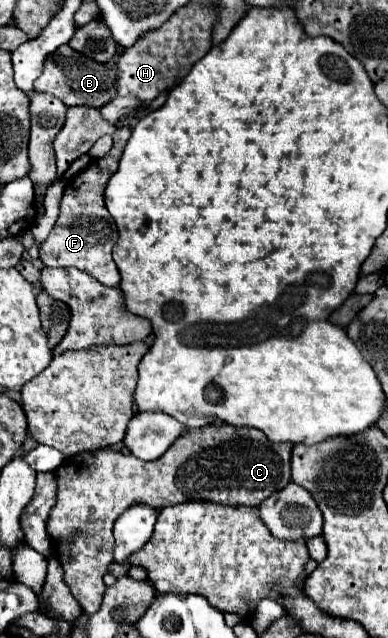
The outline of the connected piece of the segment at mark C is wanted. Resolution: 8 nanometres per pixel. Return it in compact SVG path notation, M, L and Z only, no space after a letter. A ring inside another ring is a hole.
M207 424L203 428L189 428L171 444L171 448L161 458L153 462L143 462L133 454L123 456L123 452L115 452L111 448L65 458L63 464L57 468L57 504L49 514L47 532L55 540L55 556L61 560L65 582L75 600L87 614L95 614L99 610L107 588L103 576L109 574L109 566L115 562L111 550L115 544L113 524L127 506L149 504L155 508L165 508L191 500L205 500L221 506L259 506L265 498L291 482L291 450L293 444L269 442L269 438L255 428Z

